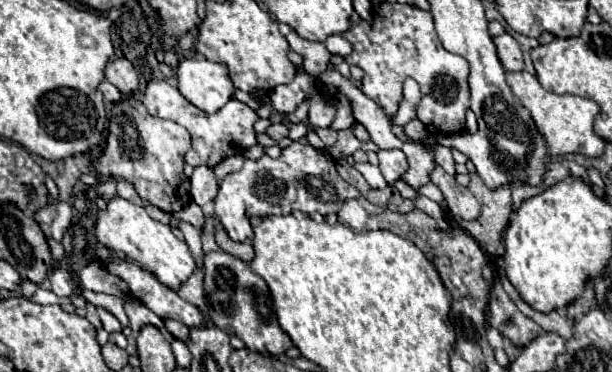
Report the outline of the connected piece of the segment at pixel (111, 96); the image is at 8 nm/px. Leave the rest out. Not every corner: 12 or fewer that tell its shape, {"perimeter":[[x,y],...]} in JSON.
{"perimeter":[[103,82],[99,90],[105,96],[105,102],[117,104],[121,92],[111,84]]}

